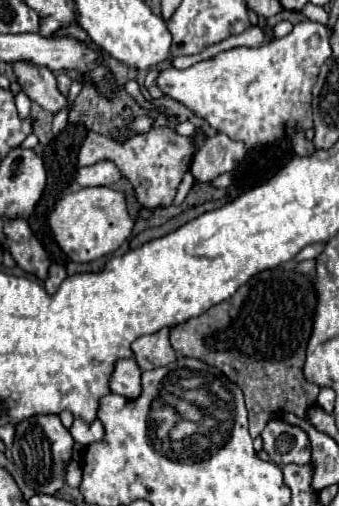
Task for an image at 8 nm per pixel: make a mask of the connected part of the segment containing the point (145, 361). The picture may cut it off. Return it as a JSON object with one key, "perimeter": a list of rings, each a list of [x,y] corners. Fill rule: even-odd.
{"perimeter":[[[164,327],[158,333],[142,335],[132,343],[134,359],[142,371],[164,367],[176,359],[176,351],[170,345],[170,329]]]}

